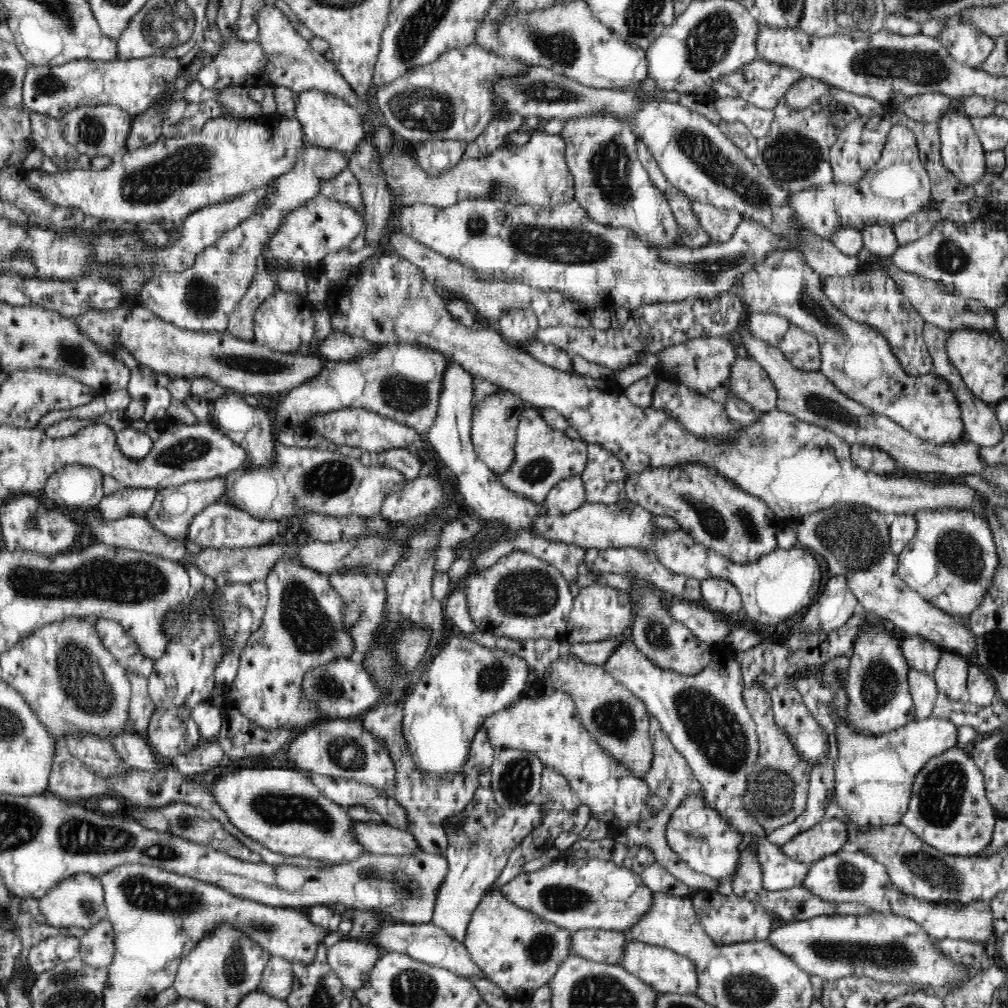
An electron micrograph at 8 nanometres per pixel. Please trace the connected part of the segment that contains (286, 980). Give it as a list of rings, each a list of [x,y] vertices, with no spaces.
[[[271,955],[258,986],[258,992],[268,993],[277,999],[286,1000],[293,987],[292,963]]]

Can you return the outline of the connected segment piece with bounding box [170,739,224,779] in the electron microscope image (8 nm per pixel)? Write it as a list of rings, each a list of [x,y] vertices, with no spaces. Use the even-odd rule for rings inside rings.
[[[205,740],[187,753],[175,756],[170,762],[184,778],[216,768],[224,756],[222,747],[216,740]]]

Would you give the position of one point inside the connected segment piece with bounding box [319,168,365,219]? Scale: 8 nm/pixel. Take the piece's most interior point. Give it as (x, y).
(344, 186)

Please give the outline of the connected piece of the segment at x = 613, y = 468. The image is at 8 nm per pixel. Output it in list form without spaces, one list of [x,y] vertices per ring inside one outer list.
[[[587,445],[587,465],[580,474],[587,493],[587,503],[614,504],[626,501],[624,467],[610,451]]]

